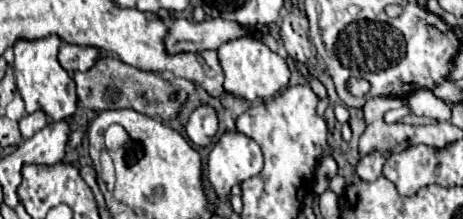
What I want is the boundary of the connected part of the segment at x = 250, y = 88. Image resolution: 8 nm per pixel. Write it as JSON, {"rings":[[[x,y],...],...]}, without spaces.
{"rings":[[[236,38],[232,42],[224,42],[224,46],[218,50],[218,58],[226,74],[224,90],[242,100],[254,102],[256,98],[268,98],[288,86],[290,70],[286,66],[286,60],[254,38]]]}

